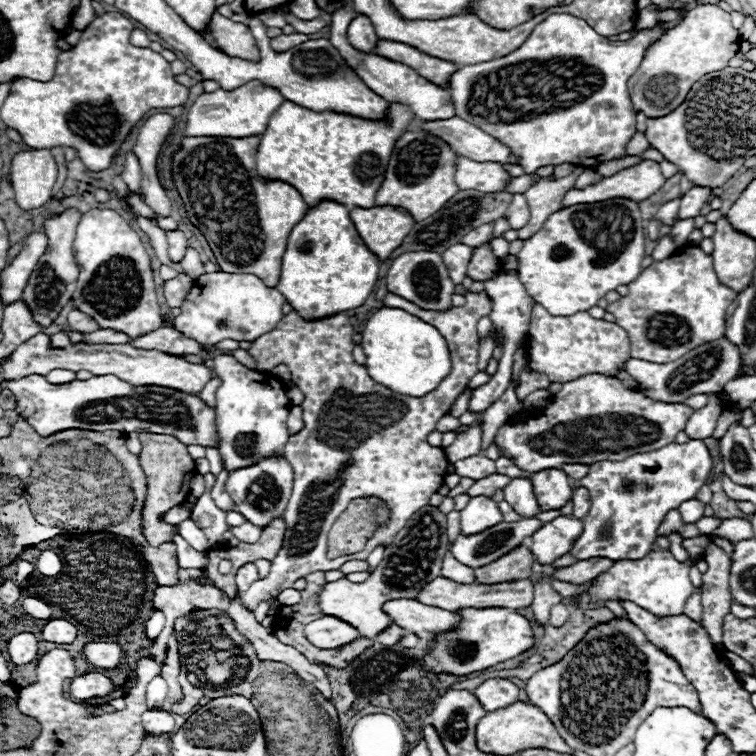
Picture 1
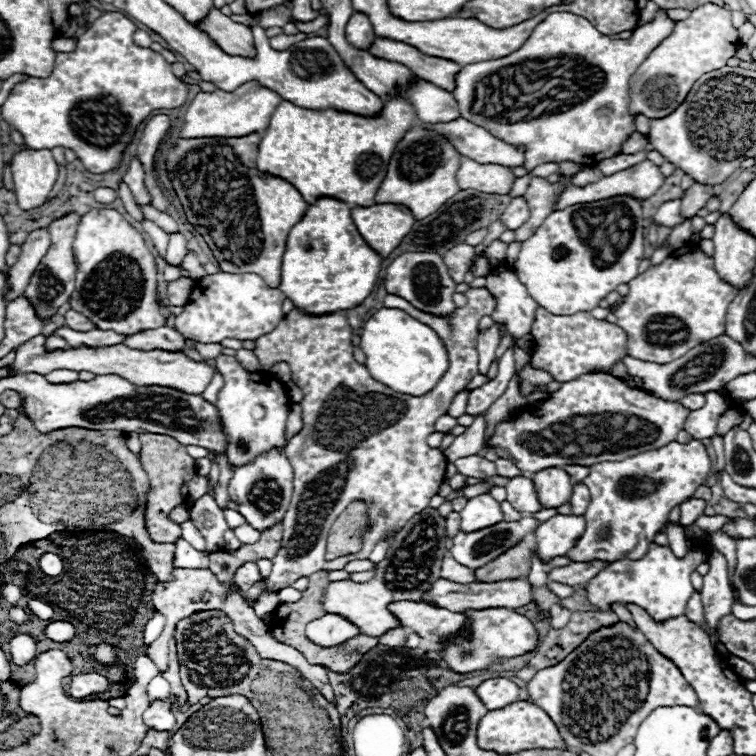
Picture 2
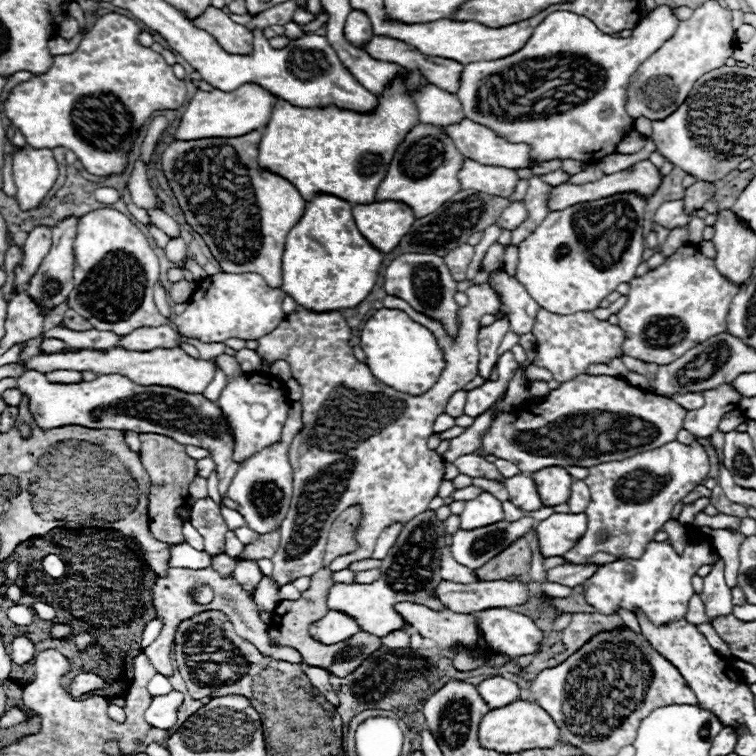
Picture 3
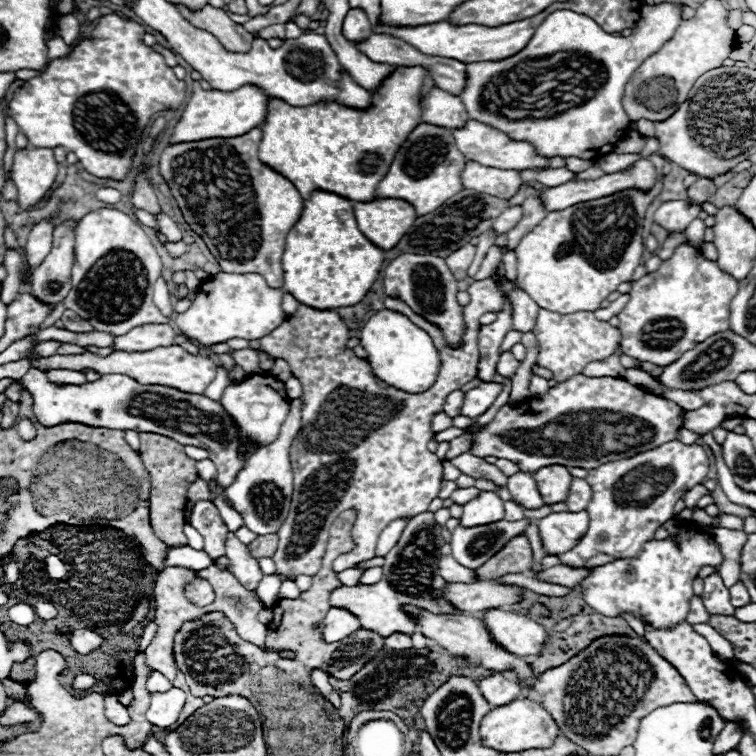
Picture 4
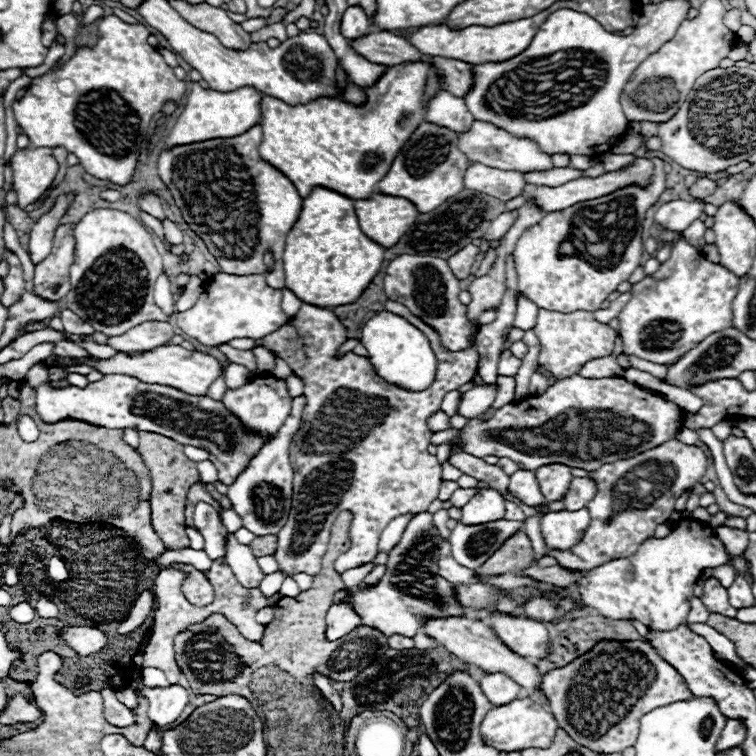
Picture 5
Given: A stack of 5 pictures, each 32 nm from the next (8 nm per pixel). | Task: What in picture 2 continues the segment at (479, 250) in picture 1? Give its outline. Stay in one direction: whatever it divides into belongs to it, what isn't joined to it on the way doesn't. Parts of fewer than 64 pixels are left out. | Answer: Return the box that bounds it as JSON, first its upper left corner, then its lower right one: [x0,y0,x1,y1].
[470,252,492,276]

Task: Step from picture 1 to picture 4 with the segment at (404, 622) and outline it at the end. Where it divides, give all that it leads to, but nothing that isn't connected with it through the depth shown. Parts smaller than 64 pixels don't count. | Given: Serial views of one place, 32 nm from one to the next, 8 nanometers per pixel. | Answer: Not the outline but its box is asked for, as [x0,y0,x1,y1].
[404,604,534,684]

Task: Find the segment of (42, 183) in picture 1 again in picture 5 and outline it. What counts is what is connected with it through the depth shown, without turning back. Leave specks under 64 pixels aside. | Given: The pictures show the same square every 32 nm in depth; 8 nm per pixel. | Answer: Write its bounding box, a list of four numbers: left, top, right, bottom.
[12,146,58,208]

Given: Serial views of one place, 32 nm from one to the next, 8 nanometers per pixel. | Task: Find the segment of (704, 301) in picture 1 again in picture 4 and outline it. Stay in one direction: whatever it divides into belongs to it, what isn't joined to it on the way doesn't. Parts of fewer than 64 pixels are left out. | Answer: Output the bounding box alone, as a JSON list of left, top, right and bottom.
[618,252,738,366]

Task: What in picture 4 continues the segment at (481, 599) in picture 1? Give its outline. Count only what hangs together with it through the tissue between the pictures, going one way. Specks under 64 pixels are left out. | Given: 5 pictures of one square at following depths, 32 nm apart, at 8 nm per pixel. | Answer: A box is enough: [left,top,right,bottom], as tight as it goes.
[442,580,522,612]

